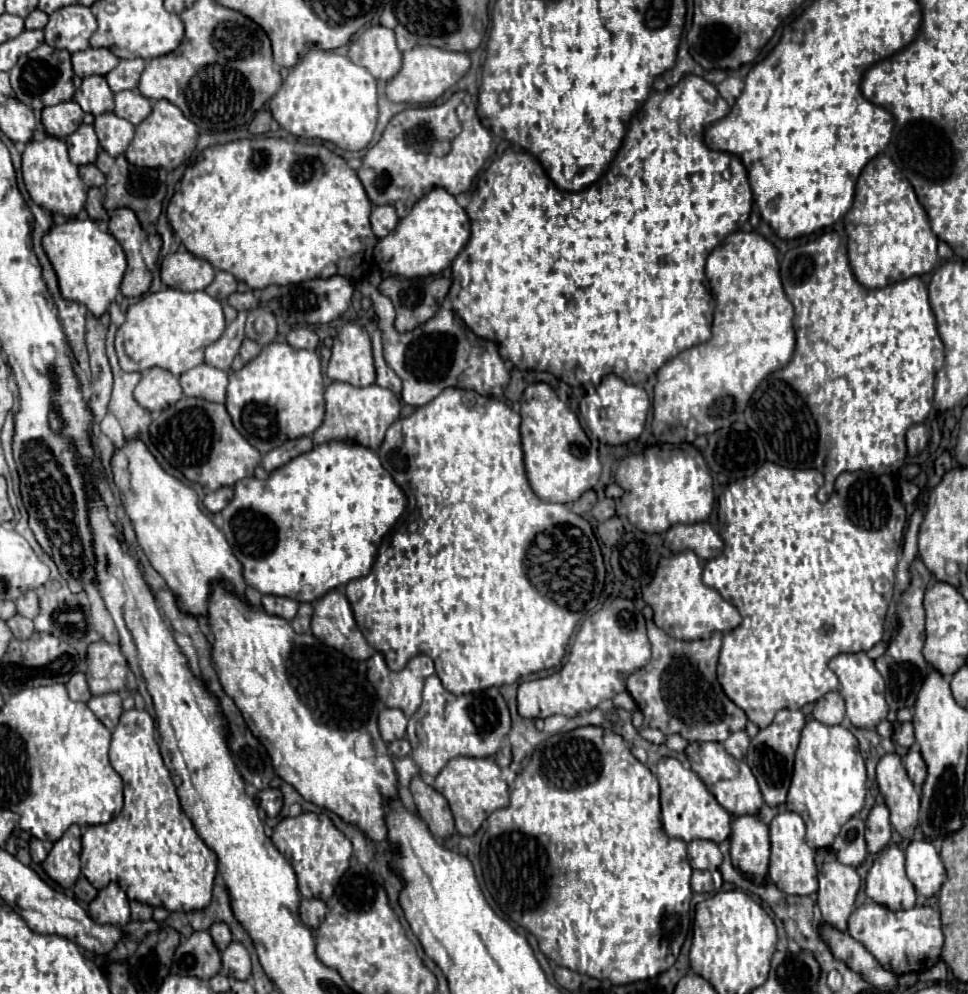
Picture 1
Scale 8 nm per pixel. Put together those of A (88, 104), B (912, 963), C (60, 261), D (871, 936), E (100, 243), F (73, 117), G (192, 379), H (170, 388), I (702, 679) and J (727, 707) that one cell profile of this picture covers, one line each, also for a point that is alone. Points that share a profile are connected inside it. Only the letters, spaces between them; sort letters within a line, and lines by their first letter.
A
B D
C E
F
G
H
I J

